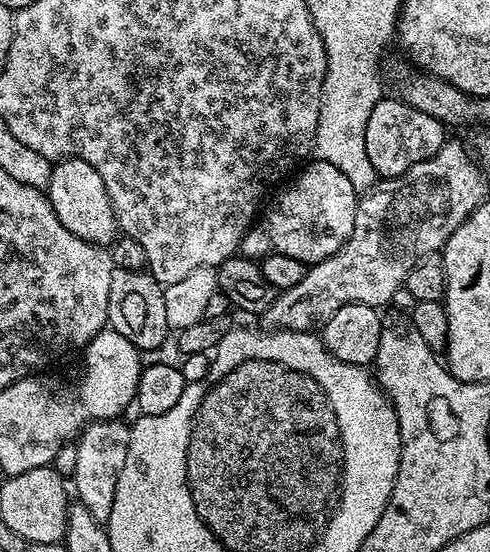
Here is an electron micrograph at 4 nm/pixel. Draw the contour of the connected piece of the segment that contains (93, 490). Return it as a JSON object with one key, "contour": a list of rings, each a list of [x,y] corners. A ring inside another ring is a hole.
{"contour":[[[118,418],[96,419],[83,428],[77,440],[77,469],[73,476],[73,495],[98,523],[106,524],[113,513],[113,497],[117,497],[117,477],[125,466],[125,453],[129,453],[130,426]]]}

